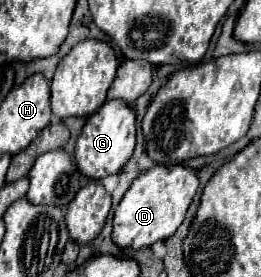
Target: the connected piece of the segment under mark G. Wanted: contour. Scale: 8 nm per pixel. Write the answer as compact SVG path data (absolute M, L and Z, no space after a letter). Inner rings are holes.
M108 100L106 104L102 104L102 108L98 108L98 112L94 112L86 120L86 124L76 140L74 160L76 160L78 172L86 178L92 178L92 180L102 180L110 174L120 172L134 152L134 144L136 144L134 122L136 122L136 112L126 102Z

